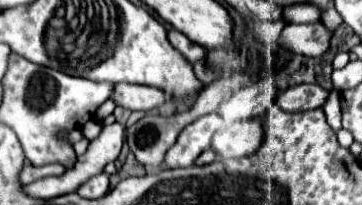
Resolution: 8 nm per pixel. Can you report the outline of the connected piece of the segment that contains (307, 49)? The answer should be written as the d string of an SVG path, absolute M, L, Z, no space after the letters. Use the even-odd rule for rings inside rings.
M288 23L282 31L280 45L290 49L292 53L302 53L308 57L318 58L326 49L330 41L330 31L318 23L318 25L294 25Z

